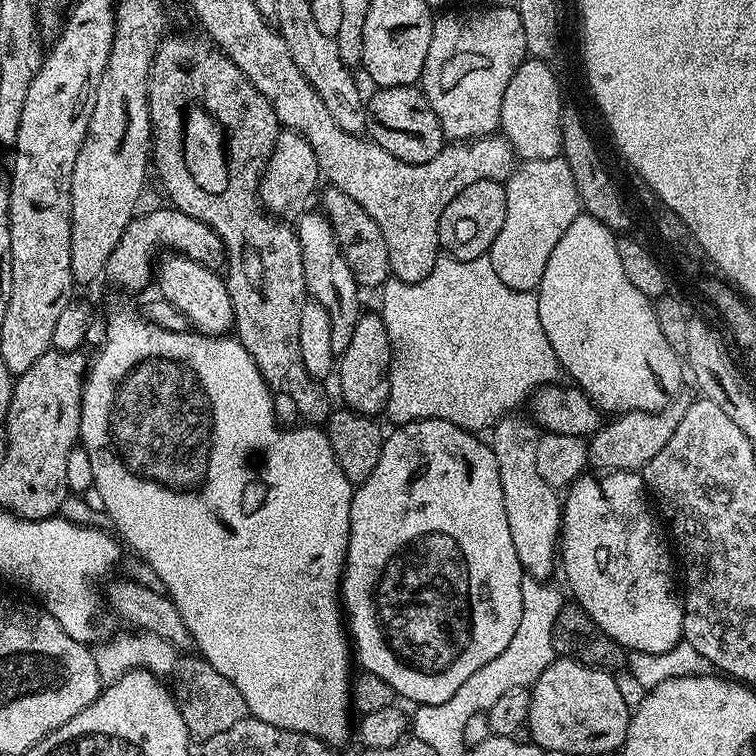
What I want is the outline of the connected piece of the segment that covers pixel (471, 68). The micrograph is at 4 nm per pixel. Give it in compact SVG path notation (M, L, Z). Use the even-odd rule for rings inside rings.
M515 7L452 11L441 11L433 19L430 50L426 50L426 66L418 84L434 114L438 114L445 137L452 142L467 142L499 129L502 94L506 94L514 70L524 63L528 47Z

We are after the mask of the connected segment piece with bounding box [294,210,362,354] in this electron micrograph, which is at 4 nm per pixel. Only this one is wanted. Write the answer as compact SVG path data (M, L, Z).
M305 210L295 221L296 237L302 246L302 270L306 278L308 296L321 304L330 318L331 345L336 354L344 352L354 338L354 326L362 315L360 295L362 289L357 284L346 258L336 241L336 232L323 211Z

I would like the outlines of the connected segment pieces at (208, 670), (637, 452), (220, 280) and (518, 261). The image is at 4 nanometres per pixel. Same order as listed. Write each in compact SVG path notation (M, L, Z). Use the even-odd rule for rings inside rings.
M184 654L177 659L170 673L170 691L176 698L182 722L186 722L186 730L193 741L203 742L214 738L214 734L230 730L234 722L242 722L249 715L246 698L238 694L238 686L234 686L230 678L218 674L210 662L196 654Z
M673 402L661 412L626 412L617 415L605 423L597 432L593 432L588 440L588 462L593 469L611 470L613 472L635 472L643 470L670 442L674 430L678 430L678 422L682 422L685 405Z
M168 254L159 261L158 284L159 280L159 295L163 297L163 299L168 300L179 311L181 311L188 319L189 325L191 325L195 331L206 336L223 336L233 327L234 306L230 302L230 290L228 289L225 277L221 275L219 271L202 266L198 262L194 262L189 256Z
M560 156L549 160L523 161L508 177L504 189L506 190L506 222L502 222L502 230L498 230L498 238L494 238L492 247L488 249L486 255L491 260L498 278L502 278L506 286L519 292L531 292L539 289L540 279L546 270L546 262L550 262L550 254L554 246L558 246L562 234L570 227L570 222L574 222L574 218L581 215L578 189L570 166Z

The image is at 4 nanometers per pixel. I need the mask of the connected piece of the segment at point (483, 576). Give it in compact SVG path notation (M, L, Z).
M415 420L412 424L399 425L396 432L388 432L382 446L382 458L374 466L374 474L366 478L352 494L350 502L350 538L348 553L344 559L344 578L340 583L342 611L346 627L354 645L354 656L363 671L377 675L391 686L397 697L413 700L413 705L441 704L446 698L454 698L454 690L474 674L486 662L498 658L506 650L518 622L522 619L523 566L514 554L514 538L510 538L510 522L506 522L506 506L502 498L502 482L498 474L498 462L491 443L479 440L467 428L454 426L448 420Z

